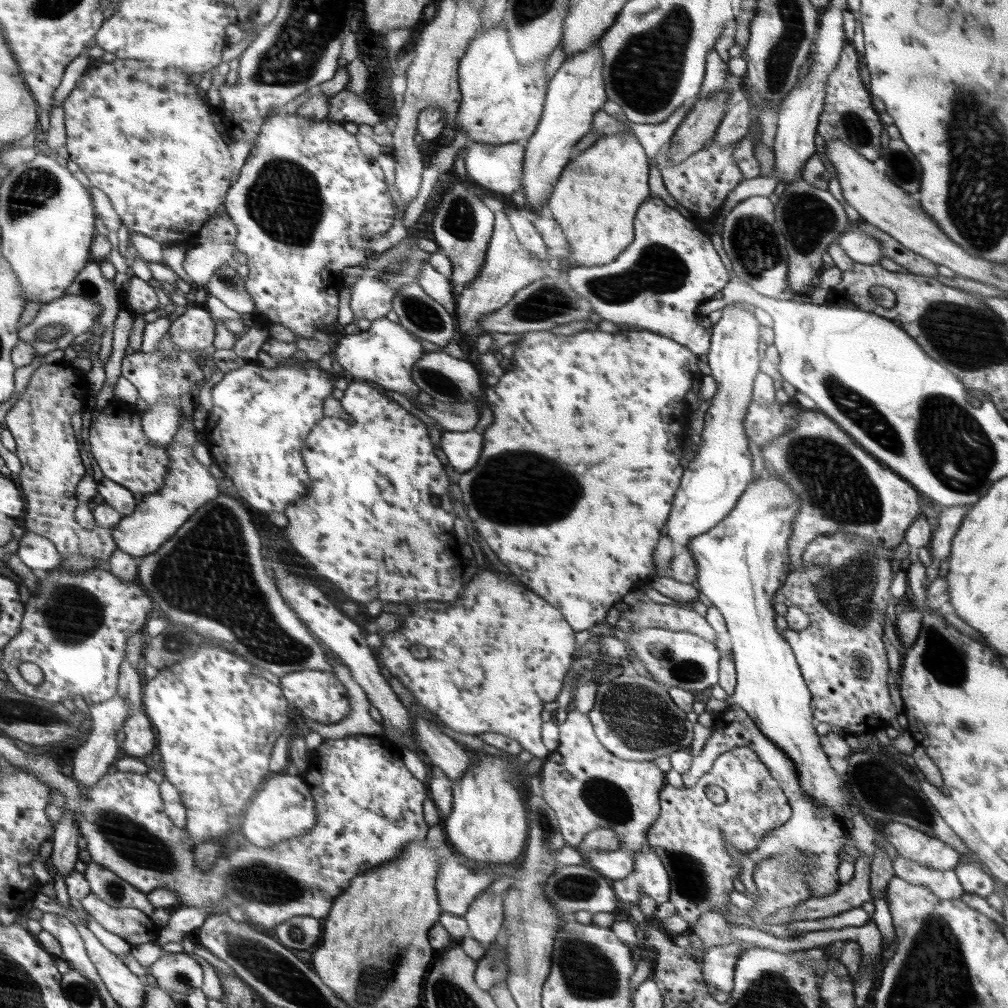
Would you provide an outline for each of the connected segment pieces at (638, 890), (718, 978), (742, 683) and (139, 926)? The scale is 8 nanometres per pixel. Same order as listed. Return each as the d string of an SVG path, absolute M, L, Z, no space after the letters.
M645 844L633 853L634 869L626 879L614 881L611 886L619 902L628 907L638 906L642 895L652 898L657 904L669 902L671 898L671 874L664 867L658 854Z
M734 941L728 946L714 946L705 952L701 972L711 995L716 990L730 992L734 988L735 962L744 949L743 943Z
M765 472L755 482L747 486L746 492L739 498L738 504L731 513L714 529L694 537L684 548L692 553L697 564L697 581L704 596L720 610L726 622L728 636L732 642L733 664L737 675L735 692L728 698L730 704L736 704L748 713L752 722L758 724L759 729L767 735L776 746L779 746L788 758L798 766L799 785L803 793L815 804L823 804L833 810L842 824L844 812L848 810L848 800L844 794L842 778L830 768L828 758L824 754L822 744L815 731L814 707L811 705L814 695L803 678L803 670L788 642L776 632L774 624L774 610L772 598L776 590L783 586L791 572L790 554L787 546L795 535L794 522L796 510L800 502L790 492L788 484L777 474Z
M92 893L87 898L81 901L85 911L92 914L97 922L105 927L110 933L118 935L127 941L132 947L140 947L149 943L158 943L160 940L158 922L154 918L147 916L144 911L138 908L116 908L108 905L100 896Z

